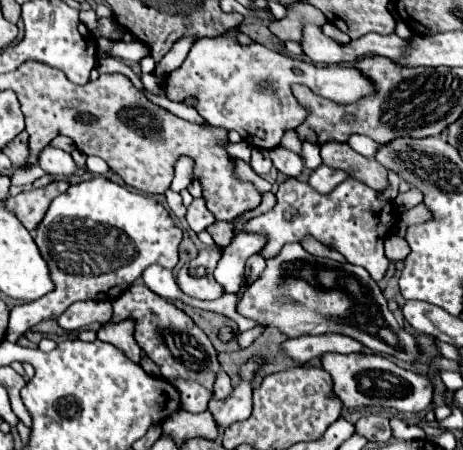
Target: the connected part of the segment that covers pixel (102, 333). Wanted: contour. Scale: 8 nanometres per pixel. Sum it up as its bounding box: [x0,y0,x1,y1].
[98,322,142,364]

